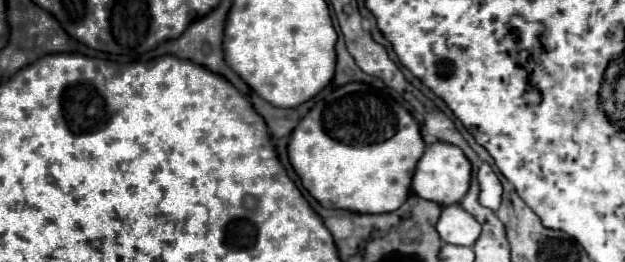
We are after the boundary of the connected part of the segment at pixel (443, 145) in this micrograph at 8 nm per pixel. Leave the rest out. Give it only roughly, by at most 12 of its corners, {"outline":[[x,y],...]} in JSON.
{"outline":[[434,142],[412,176],[412,190],[440,206],[458,204],[472,164],[458,146]]}

